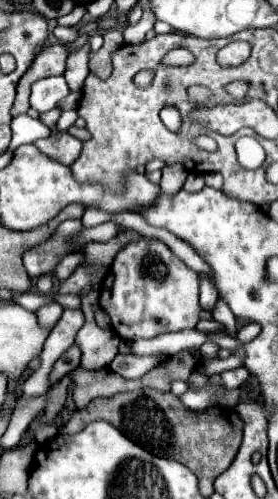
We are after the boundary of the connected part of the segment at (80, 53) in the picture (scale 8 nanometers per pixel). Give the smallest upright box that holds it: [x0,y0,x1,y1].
[64,41,90,92]

